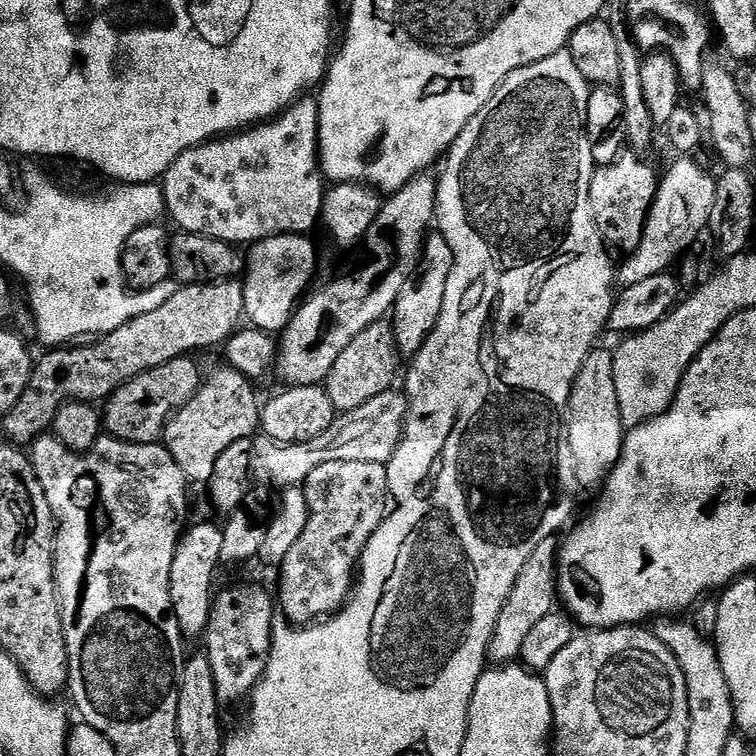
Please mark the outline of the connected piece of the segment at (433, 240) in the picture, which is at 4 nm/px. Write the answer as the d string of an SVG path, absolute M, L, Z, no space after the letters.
M436 230L425 239L419 264L402 285L396 303L390 311L390 323L396 339L396 351L401 357L417 356L434 330L442 314L442 298L446 298L446 278L452 268L452 251L446 238Z

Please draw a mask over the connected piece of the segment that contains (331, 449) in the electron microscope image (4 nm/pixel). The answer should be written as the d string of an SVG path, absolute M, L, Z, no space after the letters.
M396 391L378 394L378 398L362 402L358 410L337 415L332 424L318 434L318 438L310 438L306 442L283 444L269 436L257 435L251 441L252 456L261 474L277 490L283 490L303 485L304 480L310 478L310 473L318 470L318 466L326 466L326 462L378 462L387 465L400 444L400 437L404 435L404 419L410 403L403 391Z

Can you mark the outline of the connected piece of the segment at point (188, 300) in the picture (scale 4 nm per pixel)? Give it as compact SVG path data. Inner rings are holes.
M239 279L218 280L215 284L186 284L173 296L161 299L156 310L134 318L107 336L79 346L56 346L35 361L28 389L13 409L2 417L4 432L17 446L31 445L37 436L51 429L56 411L67 400L104 402L122 385L154 366L174 358L196 354L199 348L223 345L241 327L244 314L244 285Z

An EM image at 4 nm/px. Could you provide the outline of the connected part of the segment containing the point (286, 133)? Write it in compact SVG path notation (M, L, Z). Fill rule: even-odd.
M308 99L295 100L270 120L182 153L162 177L164 206L175 227L237 246L251 246L271 236L311 233L320 223L326 180L320 166L320 105Z

